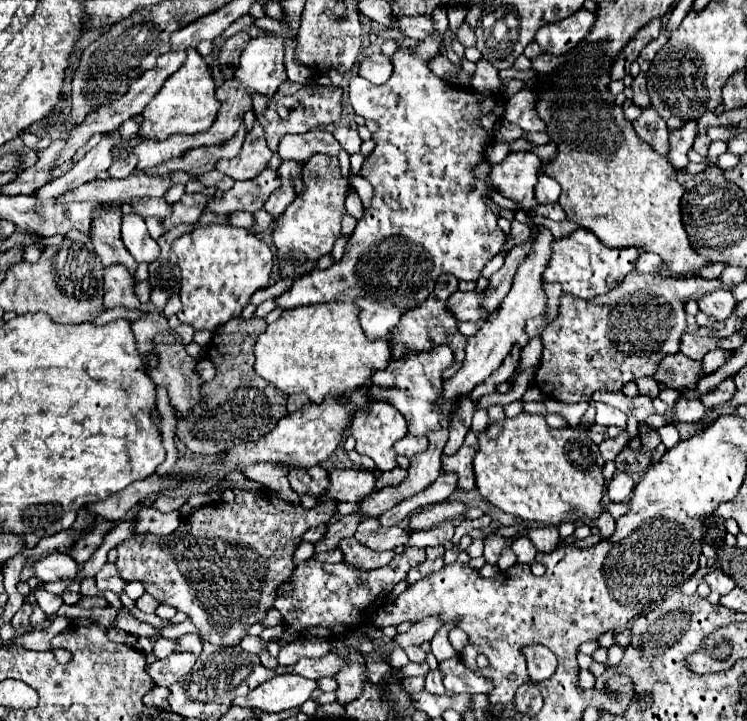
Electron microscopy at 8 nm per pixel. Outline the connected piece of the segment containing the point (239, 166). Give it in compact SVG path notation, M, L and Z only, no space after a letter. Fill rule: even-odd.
M255 120L254 130L252 130L252 134L246 136L240 154L232 160L220 160L216 164L216 168L220 172L226 172L228 176L232 176L234 180L252 180L268 166L270 158L272 158L272 152L266 146L264 130Z

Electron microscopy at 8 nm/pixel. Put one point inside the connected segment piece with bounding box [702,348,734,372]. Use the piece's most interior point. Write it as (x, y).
(714, 359)

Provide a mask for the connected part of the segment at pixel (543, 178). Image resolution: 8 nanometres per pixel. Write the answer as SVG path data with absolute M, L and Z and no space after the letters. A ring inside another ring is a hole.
M542 170L538 172L538 184L536 184L536 200L540 204L554 204L558 202L560 196L560 186L554 178L546 176Z

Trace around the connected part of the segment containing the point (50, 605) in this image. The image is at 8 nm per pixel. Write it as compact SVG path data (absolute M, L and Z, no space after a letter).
M36 588L36 590L34 590L34 596L36 596L38 606L40 606L48 616L56 614L58 608L62 606L62 598L60 598L58 594L50 594L50 592L42 590L42 588Z

